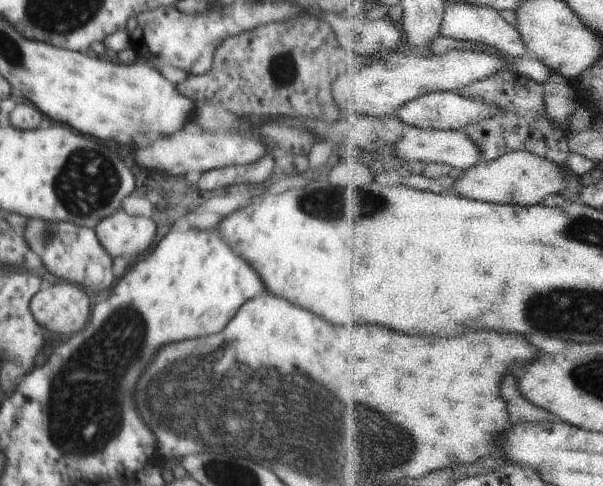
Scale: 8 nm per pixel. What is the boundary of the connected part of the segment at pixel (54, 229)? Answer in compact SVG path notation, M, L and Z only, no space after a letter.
M33 218L25 226L25 240L29 240L31 250L37 252L42 260L41 272L49 272L58 278L68 280L71 284L97 290L109 288L117 279L113 276L113 259L107 250L99 244L92 228L77 226L65 221L49 221Z

